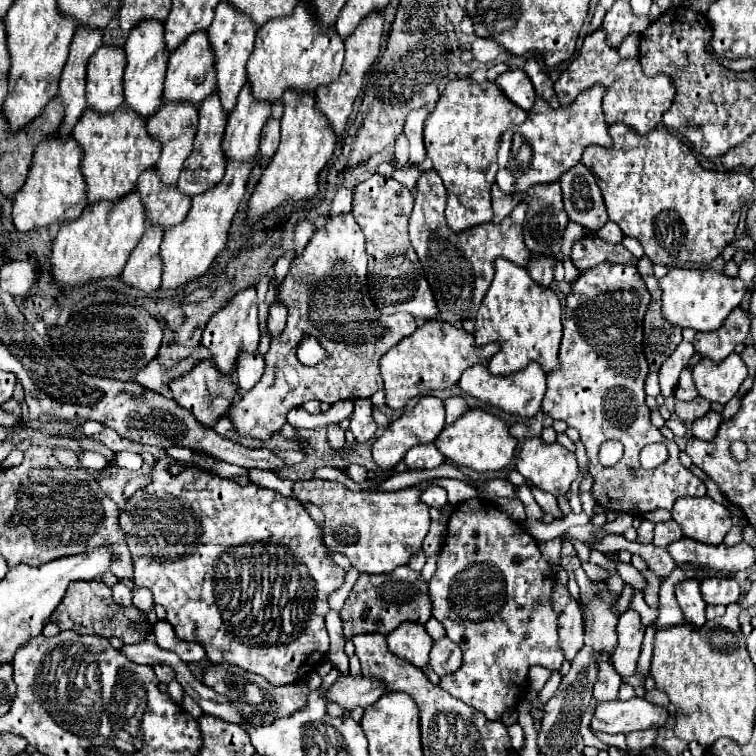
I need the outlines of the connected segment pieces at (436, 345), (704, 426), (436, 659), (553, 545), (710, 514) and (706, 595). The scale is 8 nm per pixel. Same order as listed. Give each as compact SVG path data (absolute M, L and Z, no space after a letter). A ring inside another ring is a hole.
M428 320L414 334L402 338L392 350L380 358L380 374L384 380L386 406L392 410L402 410L406 402L414 396L426 394L430 390L446 390L458 384L462 372L474 364L488 364L490 358L500 350L498 344L488 344L478 348L474 336L462 328L448 326L448 322Z
M708 412L708 418L700 418L700 422L694 422L692 424L692 436L710 442L710 440L716 438L716 432L720 428L720 422L722 422L722 416L720 414Z
M442 638L434 642L430 650L430 668L442 678L446 674L456 672L462 666L462 650L460 646L452 644L450 638Z
M554 538L554 540L548 540L548 542L540 544L540 552L542 552L544 560L550 566L556 566L560 562L560 546L562 546L562 540L560 538Z
M702 496L702 498L680 498L674 508L672 508L672 518L680 524L682 532L686 538L692 538L696 542L702 544L712 544L718 546L722 544L724 536L728 534L728 530L732 528L732 516L728 512L726 506L714 502L710 496Z
M710 578L700 584L700 594L706 604L732 604L740 598L740 586L734 578Z

